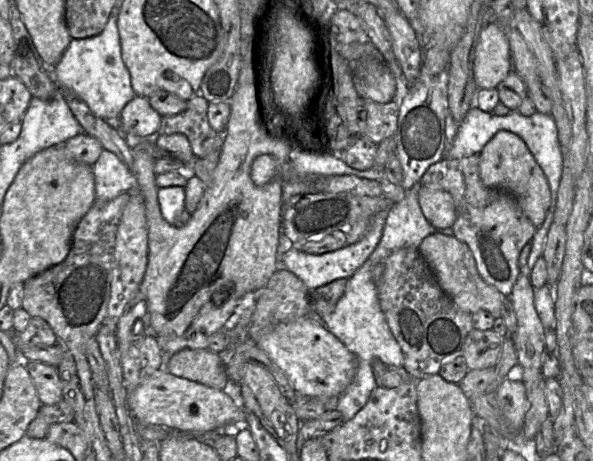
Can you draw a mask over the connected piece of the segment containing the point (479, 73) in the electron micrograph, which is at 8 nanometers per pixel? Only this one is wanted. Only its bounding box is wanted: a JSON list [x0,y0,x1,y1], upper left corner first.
[474,20,514,89]

